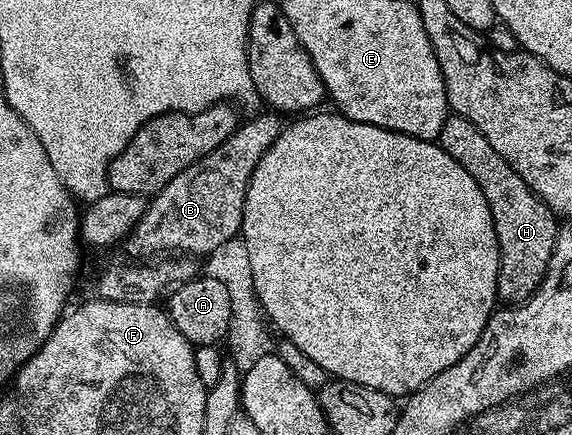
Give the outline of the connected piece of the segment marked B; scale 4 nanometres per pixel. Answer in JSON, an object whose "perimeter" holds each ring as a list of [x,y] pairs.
{"perimeter":[[[266,113],[240,123],[213,152],[179,172],[148,201],[141,220],[124,239],[128,259],[149,260],[168,254],[206,256],[242,231],[245,192],[253,169],[283,127],[276,113]]]}

